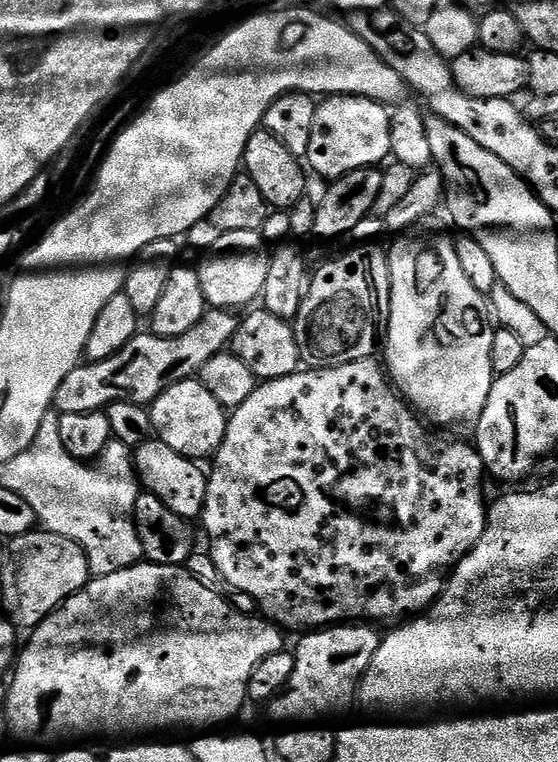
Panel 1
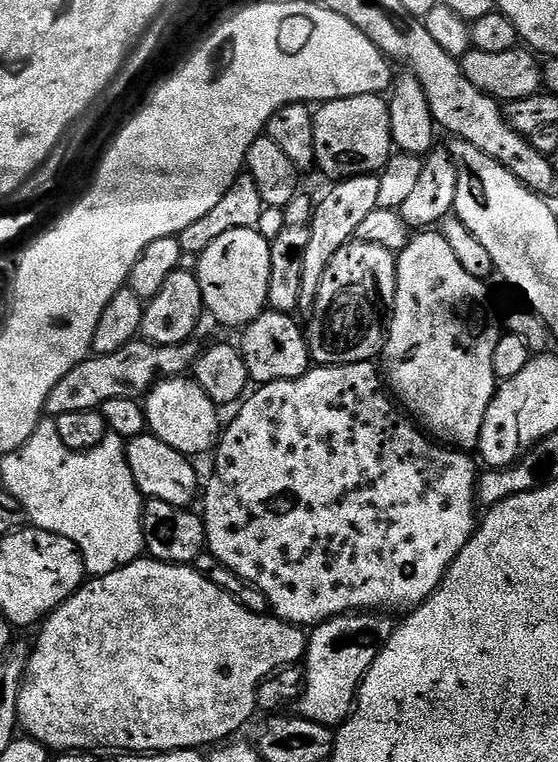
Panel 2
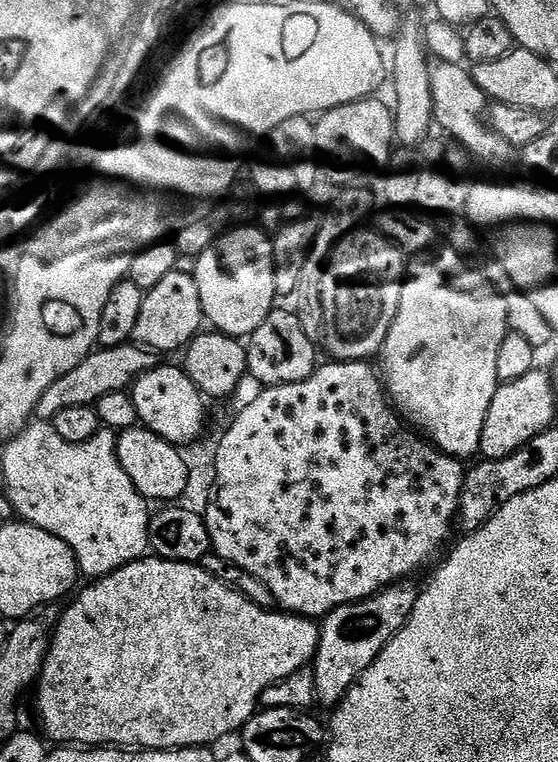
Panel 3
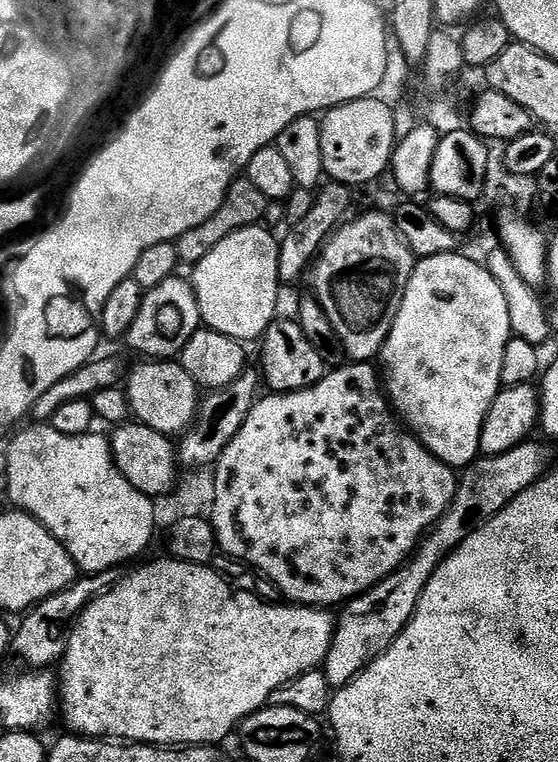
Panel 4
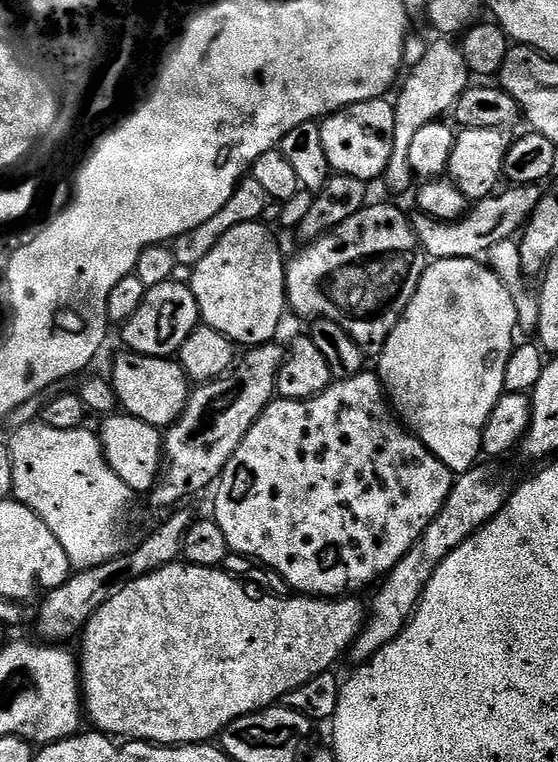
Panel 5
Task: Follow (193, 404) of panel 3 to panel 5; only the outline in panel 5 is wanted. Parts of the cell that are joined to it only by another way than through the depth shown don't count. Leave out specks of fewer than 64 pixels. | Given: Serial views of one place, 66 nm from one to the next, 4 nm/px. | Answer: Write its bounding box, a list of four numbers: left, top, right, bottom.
[110,350,190,429]

